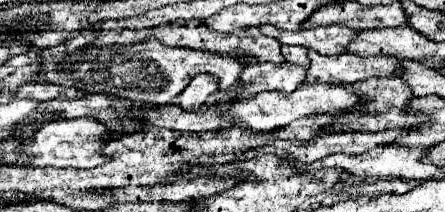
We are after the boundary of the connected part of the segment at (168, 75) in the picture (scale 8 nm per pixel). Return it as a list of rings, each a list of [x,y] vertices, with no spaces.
[[[148,40],[146,44],[128,44],[128,46],[108,46],[92,48],[82,46],[74,52],[56,52],[56,48],[36,50],[42,56],[44,78],[50,84],[76,86],[82,92],[106,92],[116,94],[126,100],[140,100],[150,104],[166,104],[176,94],[180,94],[192,76],[208,72],[218,80],[218,90],[232,90],[234,86],[246,86],[242,82],[242,72],[246,64],[226,56],[214,54],[208,50],[190,50],[190,48],[172,48],[164,46],[160,40]]]

